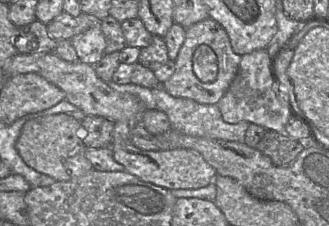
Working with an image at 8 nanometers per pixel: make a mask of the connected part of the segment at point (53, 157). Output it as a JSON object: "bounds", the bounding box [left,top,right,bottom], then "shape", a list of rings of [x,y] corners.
{"bounds":[16,113,94,181],"shape":[[[59,113],[27,120],[16,141],[16,150],[29,167],[56,181],[71,181],[94,170],[86,158],[82,124],[69,114]]]}

